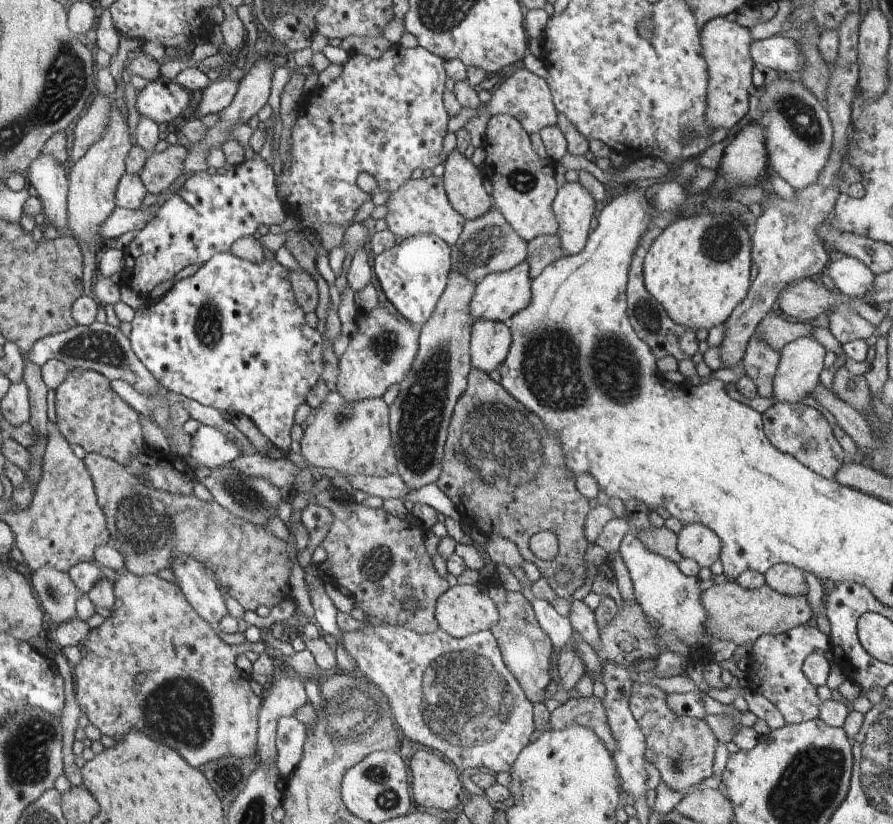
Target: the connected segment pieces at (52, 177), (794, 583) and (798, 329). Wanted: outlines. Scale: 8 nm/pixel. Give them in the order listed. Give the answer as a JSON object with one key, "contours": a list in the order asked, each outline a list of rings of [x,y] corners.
{"contours":[[[[40,152],[24,173],[27,186],[34,188],[35,196],[40,200],[45,223],[56,228],[66,226],[67,220],[68,176],[64,167],[51,154]]],[[[777,563],[766,570],[763,576],[765,584],[779,594],[794,597],[795,595],[805,596],[807,592],[803,571],[793,565]]],[[[773,311],[758,322],[755,333],[762,336],[762,339],[776,351],[780,351],[785,344],[790,343],[799,337],[809,337],[813,327],[805,322],[788,322],[785,318]]]]}

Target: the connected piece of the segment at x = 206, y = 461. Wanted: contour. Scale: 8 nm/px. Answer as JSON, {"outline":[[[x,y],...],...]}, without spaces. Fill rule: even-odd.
{"outline":[[[200,425],[191,435],[189,454],[183,458],[191,462],[191,470],[194,470],[196,466],[217,469],[239,456],[238,446],[232,439],[209,425]]]}

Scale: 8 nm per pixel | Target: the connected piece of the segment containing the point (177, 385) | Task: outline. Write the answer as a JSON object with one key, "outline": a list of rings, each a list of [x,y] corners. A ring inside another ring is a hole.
{"outline":[[[230,252],[215,253],[209,261],[201,264],[191,276],[178,280],[159,298],[147,301],[146,304],[137,309],[130,322],[131,329],[128,338],[134,355],[149,368],[159,386],[196,400],[207,407],[216,408],[227,417],[238,414],[247,416],[257,427],[257,430],[267,440],[270,440],[277,450],[287,452],[289,452],[289,444],[291,444],[293,412],[297,410],[299,404],[305,402],[307,392],[313,388],[313,384],[317,382],[323,368],[321,336],[317,334],[317,329],[313,330],[305,324],[305,320],[303,320],[305,314],[301,312],[300,306],[295,302],[288,272],[289,270],[275,261],[274,257],[264,258],[261,262],[252,263]]]}

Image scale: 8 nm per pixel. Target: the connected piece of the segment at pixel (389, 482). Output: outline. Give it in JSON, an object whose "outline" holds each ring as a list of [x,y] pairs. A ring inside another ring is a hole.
{"outline":[[[396,472],[384,477],[372,477],[367,475],[343,476],[353,489],[361,490],[365,494],[378,496],[381,499],[403,498],[408,488],[402,483]]]}

